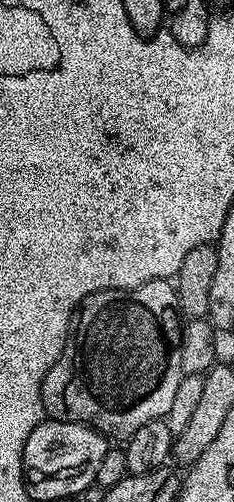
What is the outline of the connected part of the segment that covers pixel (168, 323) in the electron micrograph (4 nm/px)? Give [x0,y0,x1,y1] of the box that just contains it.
[42,279,184,439]

